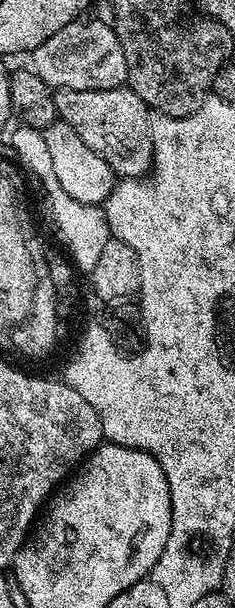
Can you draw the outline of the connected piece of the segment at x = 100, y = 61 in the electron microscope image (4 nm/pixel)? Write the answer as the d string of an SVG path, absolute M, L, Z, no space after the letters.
M78 19L67 23L60 31L55 31L47 43L39 43L31 54L31 68L50 85L54 91L70 89L71 91L103 91L119 89L128 82L127 59L123 59L123 47L115 35L112 24L105 21L85 21Z

